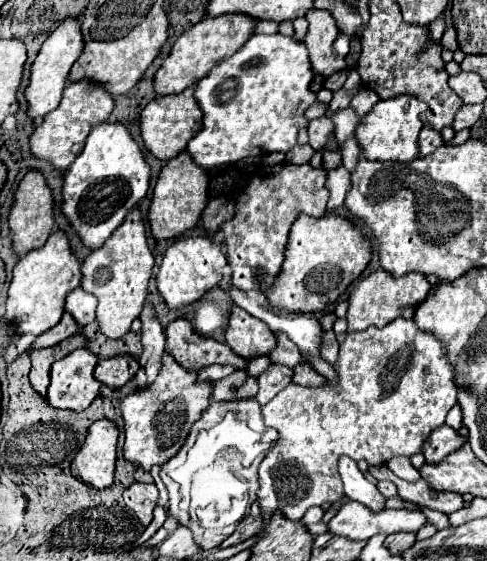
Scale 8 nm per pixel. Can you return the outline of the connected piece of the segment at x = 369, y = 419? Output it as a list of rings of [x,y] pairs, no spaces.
[[[401,317],[383,329],[369,327],[359,333],[347,333],[333,367],[339,377],[337,386],[311,389],[291,383],[263,407],[265,425],[279,433],[273,449],[259,465],[259,505],[265,519],[277,509],[289,519],[301,519],[311,505],[341,499],[345,495],[337,465],[341,455],[349,455],[355,461],[367,459],[369,465],[385,465],[397,455],[411,457],[421,453],[421,445],[427,441],[429,433],[445,423],[447,411],[457,403],[457,389],[445,349],[431,333],[419,331],[413,321]]]

